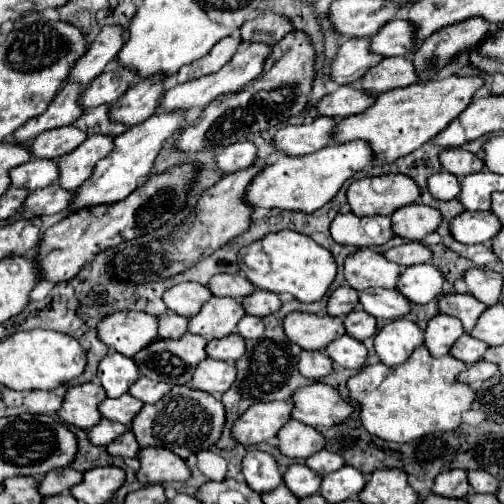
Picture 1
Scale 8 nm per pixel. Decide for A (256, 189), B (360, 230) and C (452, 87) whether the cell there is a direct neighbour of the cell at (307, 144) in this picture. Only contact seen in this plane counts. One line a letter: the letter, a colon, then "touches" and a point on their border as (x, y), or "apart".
A: touches (309, 153)
B: apart
C: touches (330, 130)

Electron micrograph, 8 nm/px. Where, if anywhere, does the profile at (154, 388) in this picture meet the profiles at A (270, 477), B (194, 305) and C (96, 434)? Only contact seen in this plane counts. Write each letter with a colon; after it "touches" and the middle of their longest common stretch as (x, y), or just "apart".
A: apart
B: apart
C: apart

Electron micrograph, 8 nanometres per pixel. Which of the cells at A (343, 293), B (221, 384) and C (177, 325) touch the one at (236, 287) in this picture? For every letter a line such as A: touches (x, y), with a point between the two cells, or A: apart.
A: apart
B: apart
C: apart

